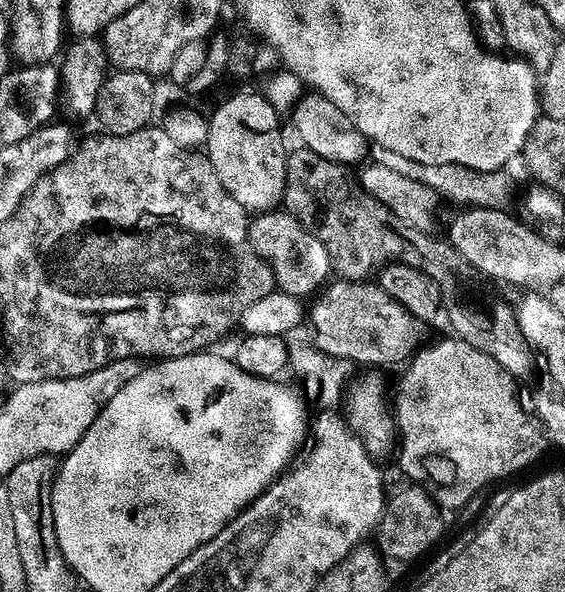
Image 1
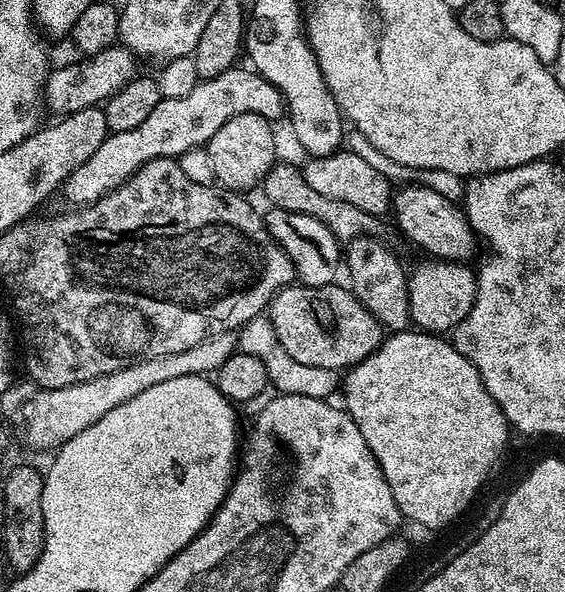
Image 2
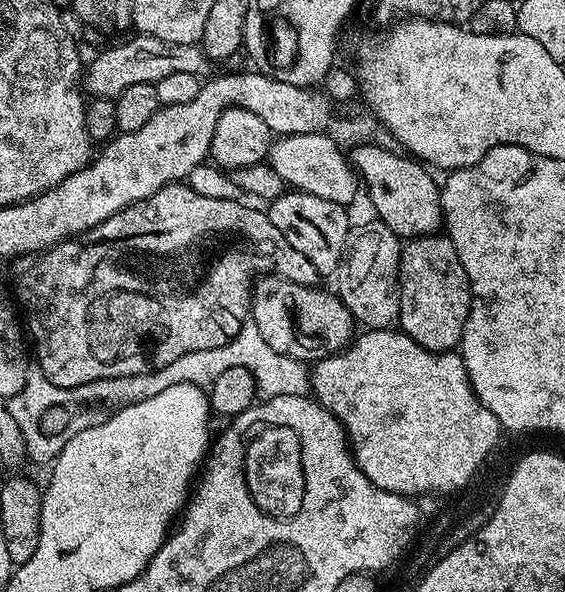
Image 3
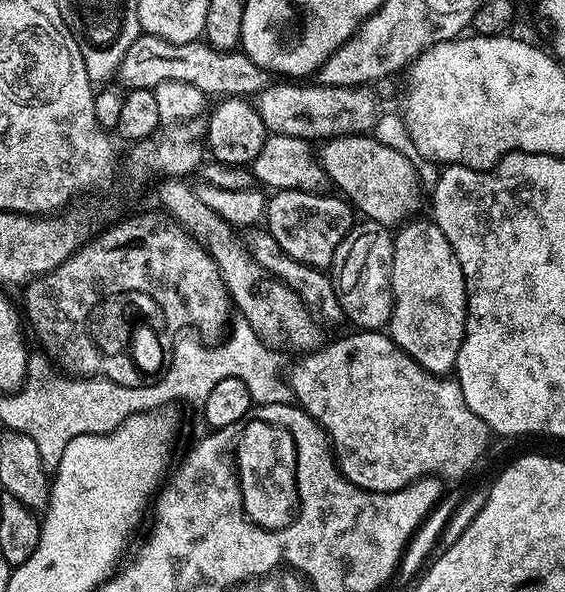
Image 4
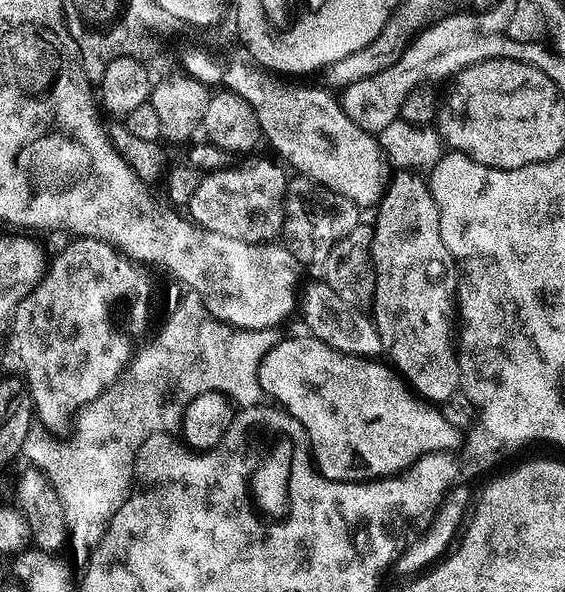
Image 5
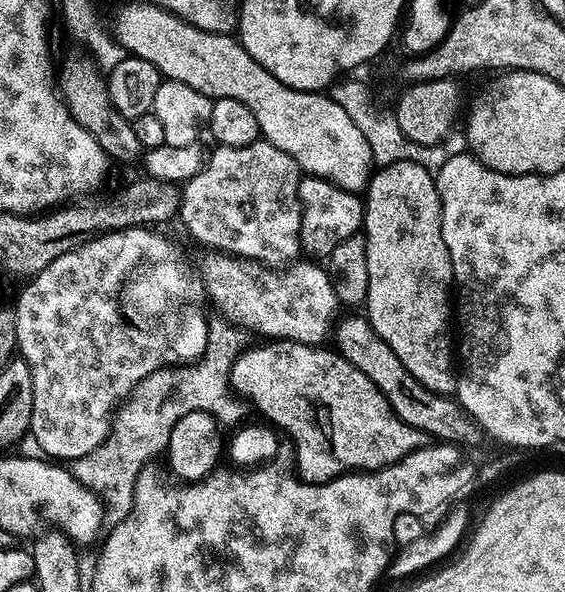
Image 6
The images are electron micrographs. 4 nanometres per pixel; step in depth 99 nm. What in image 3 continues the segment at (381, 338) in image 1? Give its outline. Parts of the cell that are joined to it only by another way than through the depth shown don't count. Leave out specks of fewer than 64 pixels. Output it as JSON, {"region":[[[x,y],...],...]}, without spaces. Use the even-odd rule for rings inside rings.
{"region":[[[269,274],[253,287],[250,318],[266,344],[278,354],[303,362],[325,360],[327,356],[344,351],[354,339],[350,310],[340,301],[339,295],[329,292],[323,292],[320,286],[307,288]]]}

